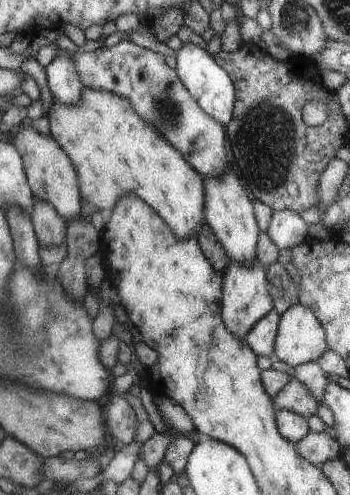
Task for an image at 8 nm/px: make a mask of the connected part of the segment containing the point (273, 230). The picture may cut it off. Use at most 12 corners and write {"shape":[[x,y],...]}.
{"shape":[[276,210],[267,233],[280,250],[311,239],[298,212]]}

